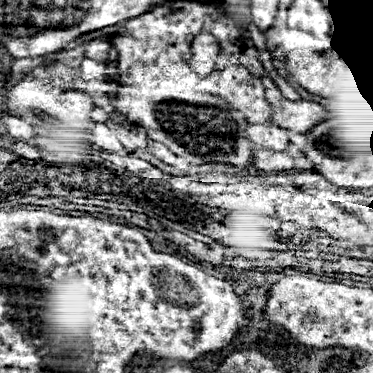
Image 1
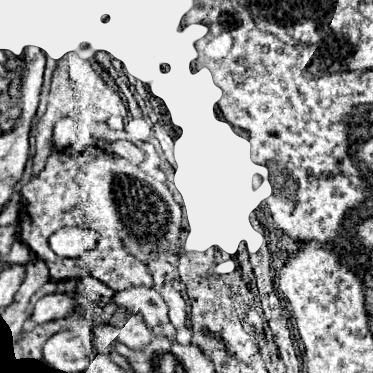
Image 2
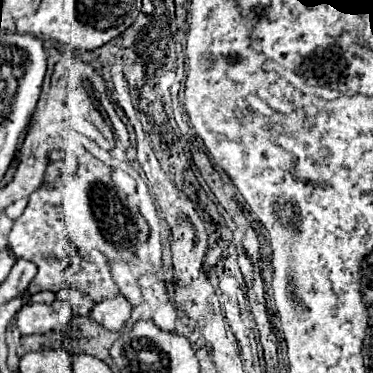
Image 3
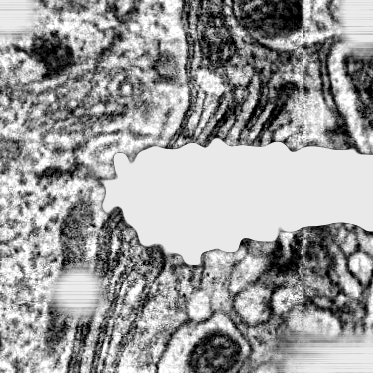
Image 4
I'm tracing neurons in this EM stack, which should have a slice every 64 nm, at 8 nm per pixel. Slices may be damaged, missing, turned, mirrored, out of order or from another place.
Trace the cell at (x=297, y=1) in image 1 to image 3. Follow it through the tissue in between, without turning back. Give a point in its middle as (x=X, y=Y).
(x=49, y=371)

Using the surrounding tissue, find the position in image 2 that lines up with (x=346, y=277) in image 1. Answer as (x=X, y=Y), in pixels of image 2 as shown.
(x=294, y=339)

